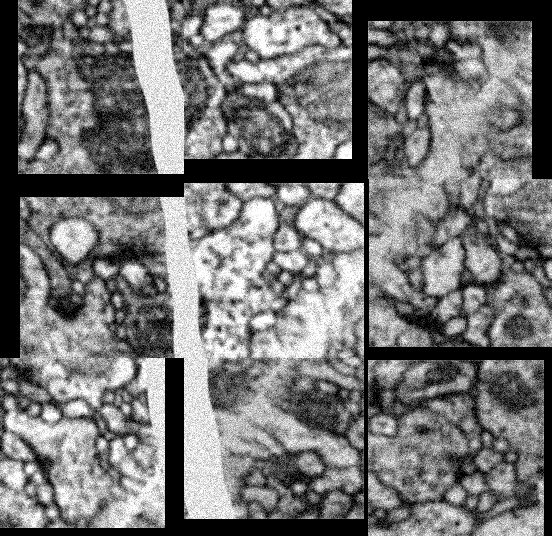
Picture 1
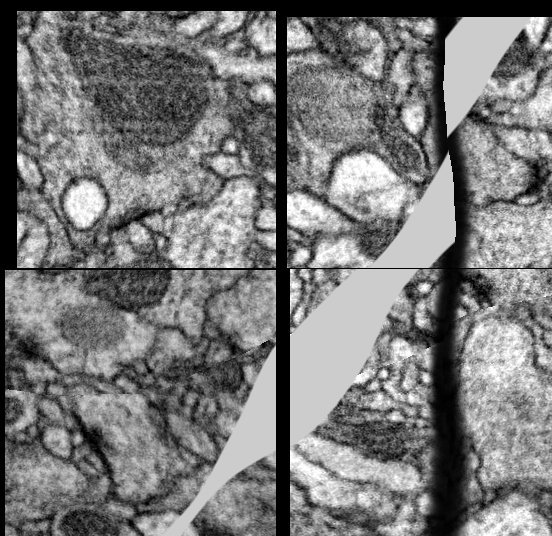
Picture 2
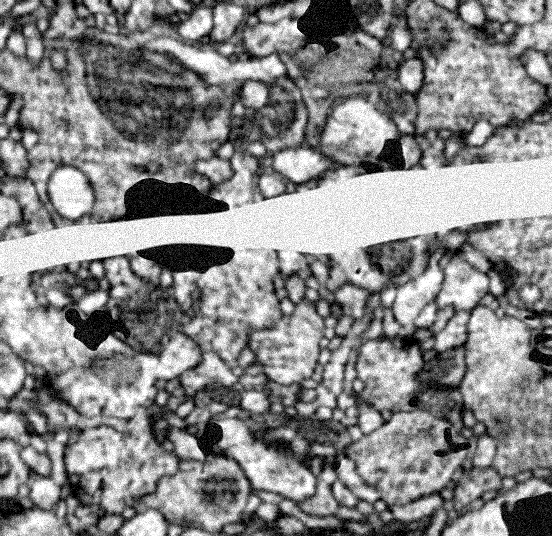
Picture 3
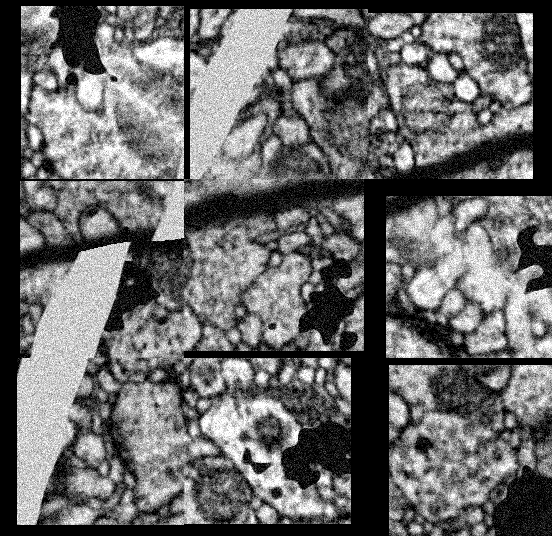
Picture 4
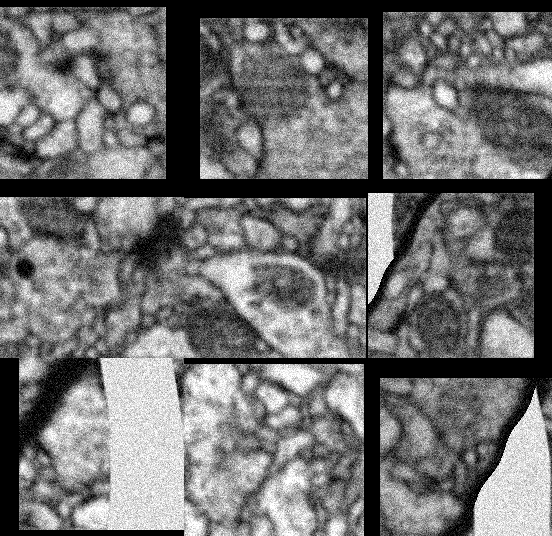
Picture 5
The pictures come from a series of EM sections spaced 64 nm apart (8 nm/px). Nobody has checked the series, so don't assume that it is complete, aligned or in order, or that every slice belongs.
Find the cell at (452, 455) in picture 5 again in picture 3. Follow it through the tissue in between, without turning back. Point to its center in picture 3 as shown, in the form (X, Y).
(48, 273)

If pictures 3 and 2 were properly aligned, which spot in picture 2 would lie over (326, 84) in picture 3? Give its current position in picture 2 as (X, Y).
(325, 130)

